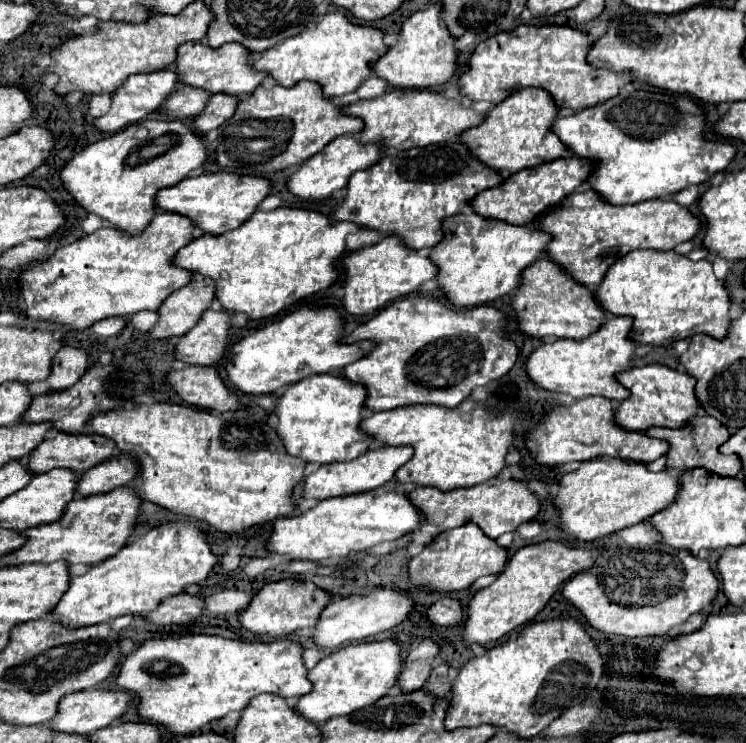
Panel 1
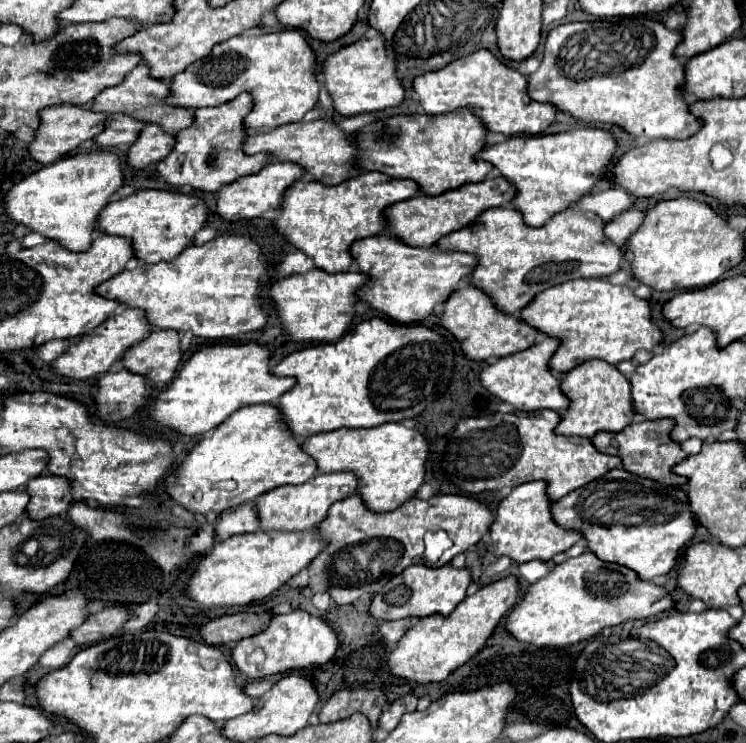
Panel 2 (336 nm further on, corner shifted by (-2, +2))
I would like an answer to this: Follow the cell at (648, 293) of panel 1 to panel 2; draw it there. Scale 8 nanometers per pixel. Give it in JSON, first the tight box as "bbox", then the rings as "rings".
{"bbox":[520,278,662,372],"rings":[[[584,278],[564,282],[560,286],[552,286],[536,296],[536,300],[520,312],[520,318],[530,326],[542,330],[544,334],[562,338],[562,346],[550,360],[550,368],[556,372],[568,372],[580,362],[588,360],[604,360],[610,364],[620,364],[624,360],[632,360],[636,350],[652,352],[662,342],[662,330],[652,322],[652,302],[648,298],[640,298],[628,286],[614,286],[606,278]]]}

